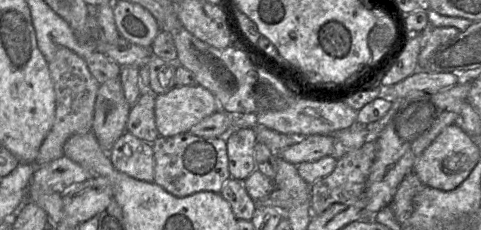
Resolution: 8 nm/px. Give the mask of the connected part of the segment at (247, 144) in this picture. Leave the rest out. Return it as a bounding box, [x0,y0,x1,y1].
[226,128,256,182]

